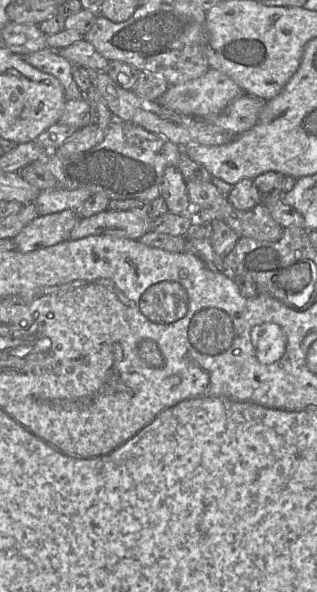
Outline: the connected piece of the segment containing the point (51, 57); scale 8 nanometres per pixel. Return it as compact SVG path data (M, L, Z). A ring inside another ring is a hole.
M44 49L23 57L33 67L56 77L64 88L67 100L79 100L85 97L74 80L73 64L60 50Z

